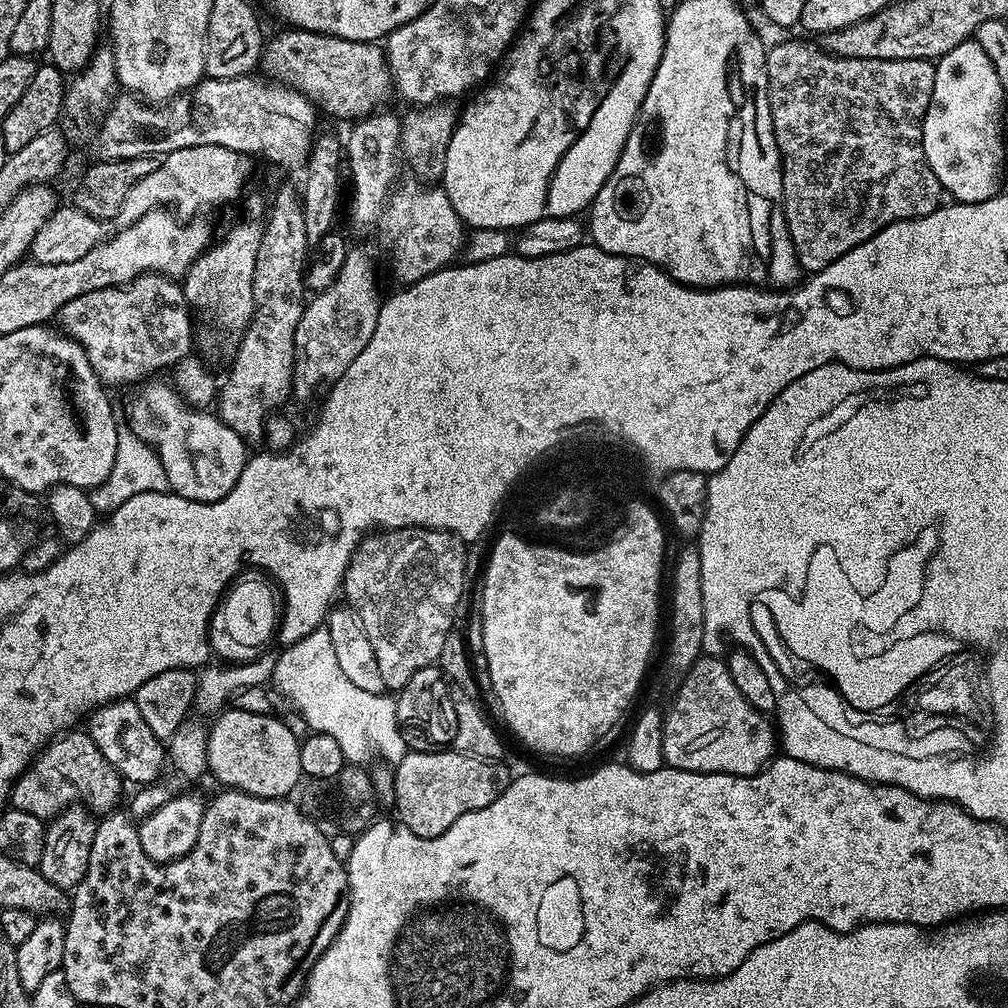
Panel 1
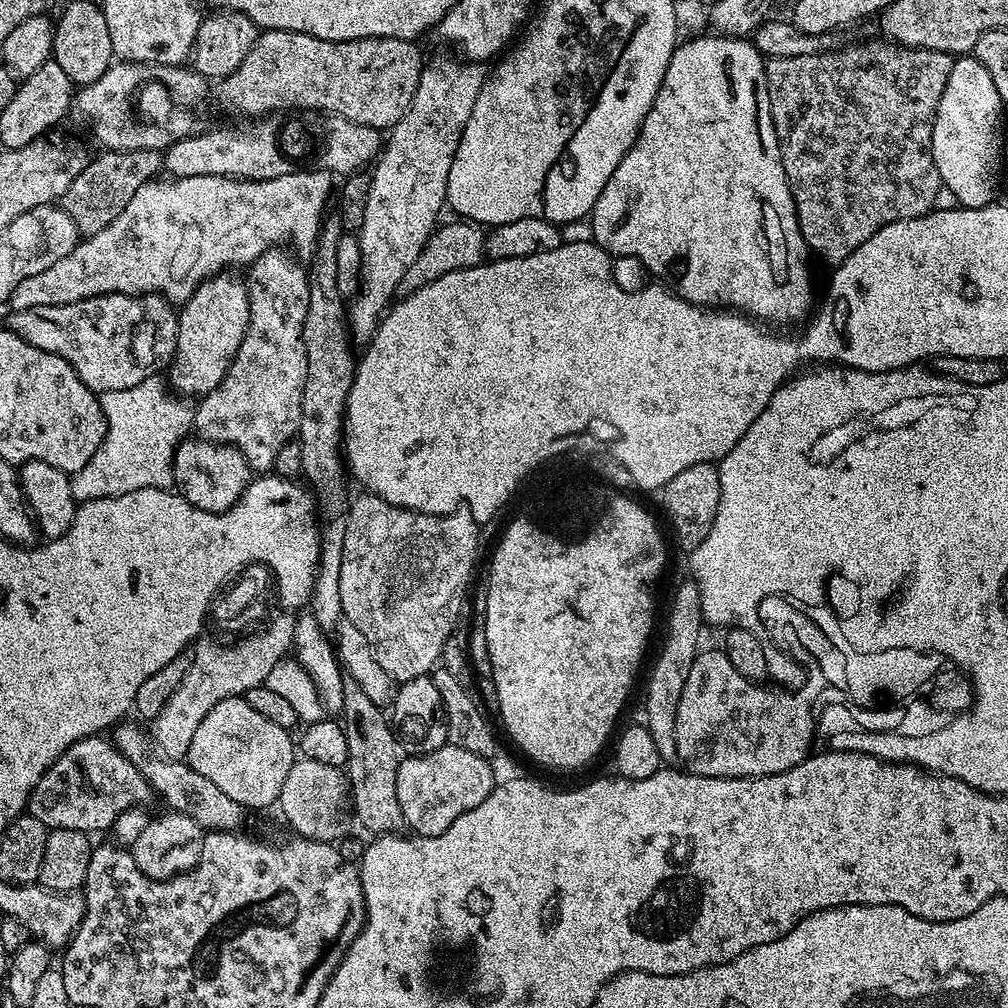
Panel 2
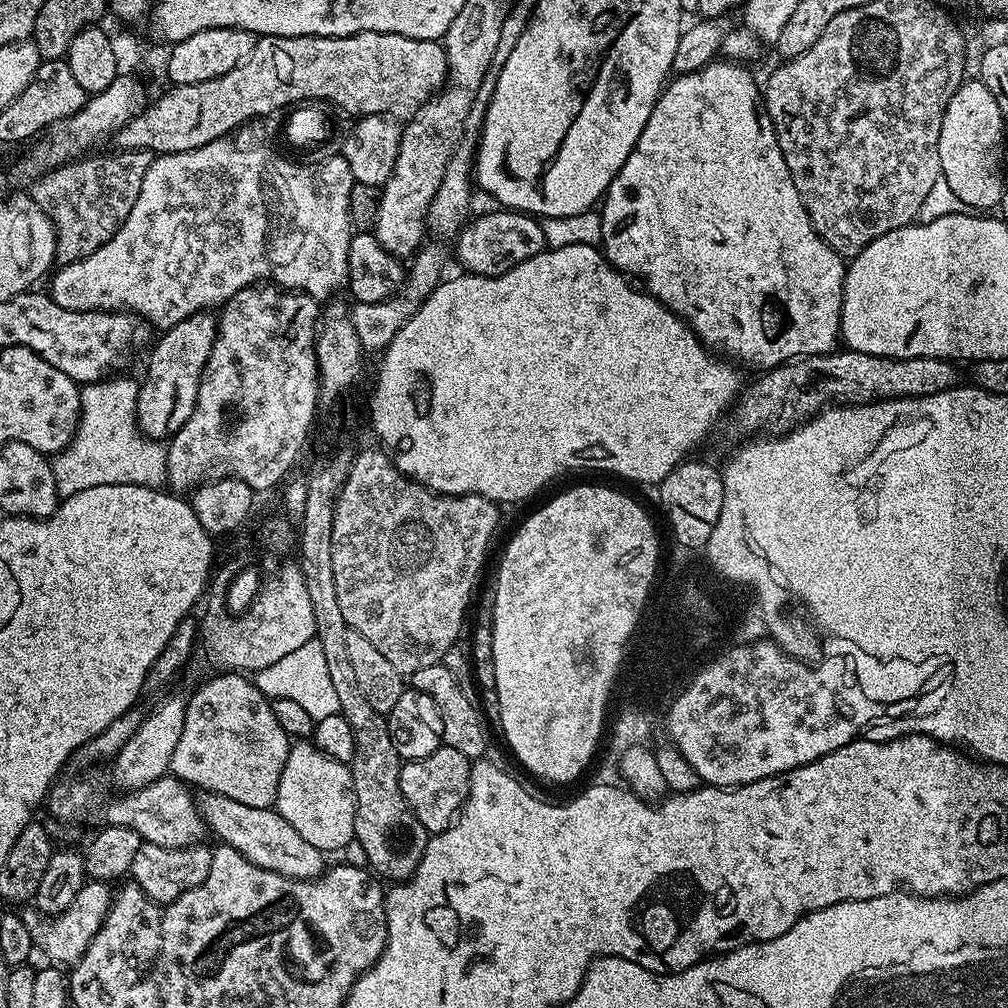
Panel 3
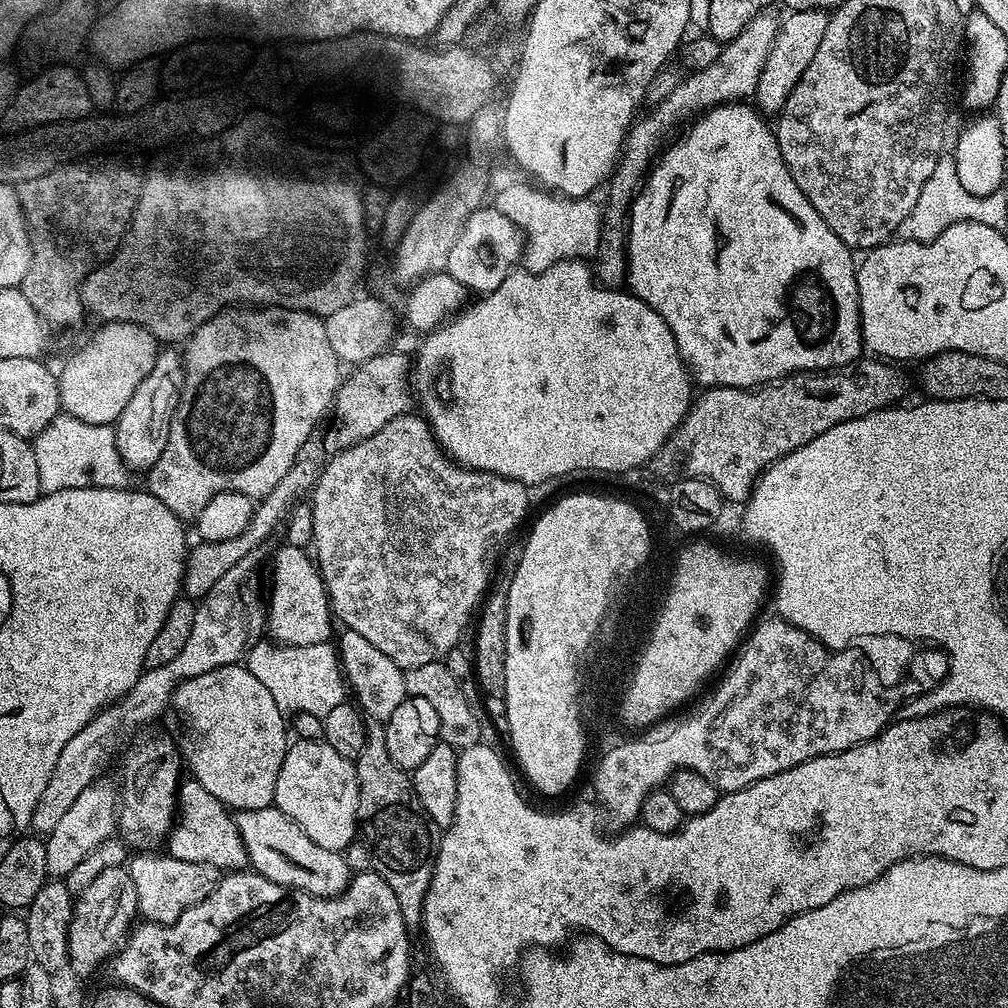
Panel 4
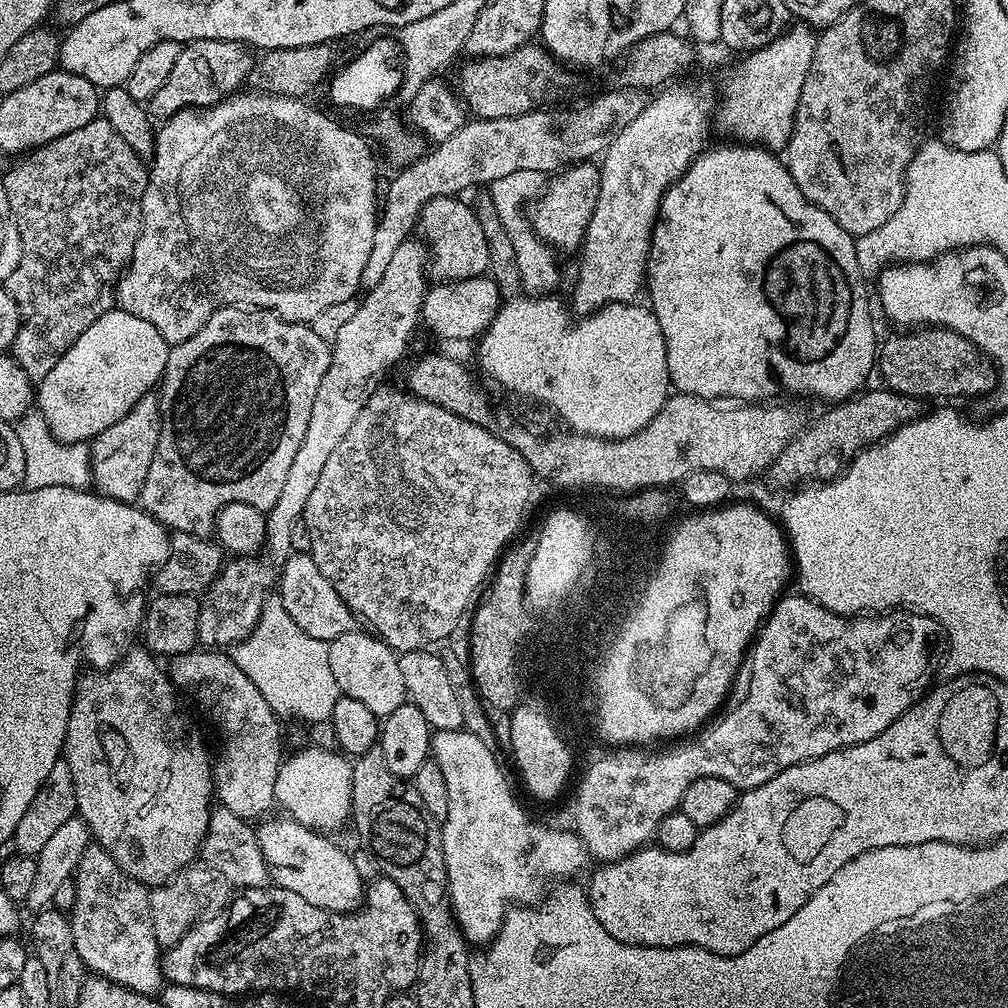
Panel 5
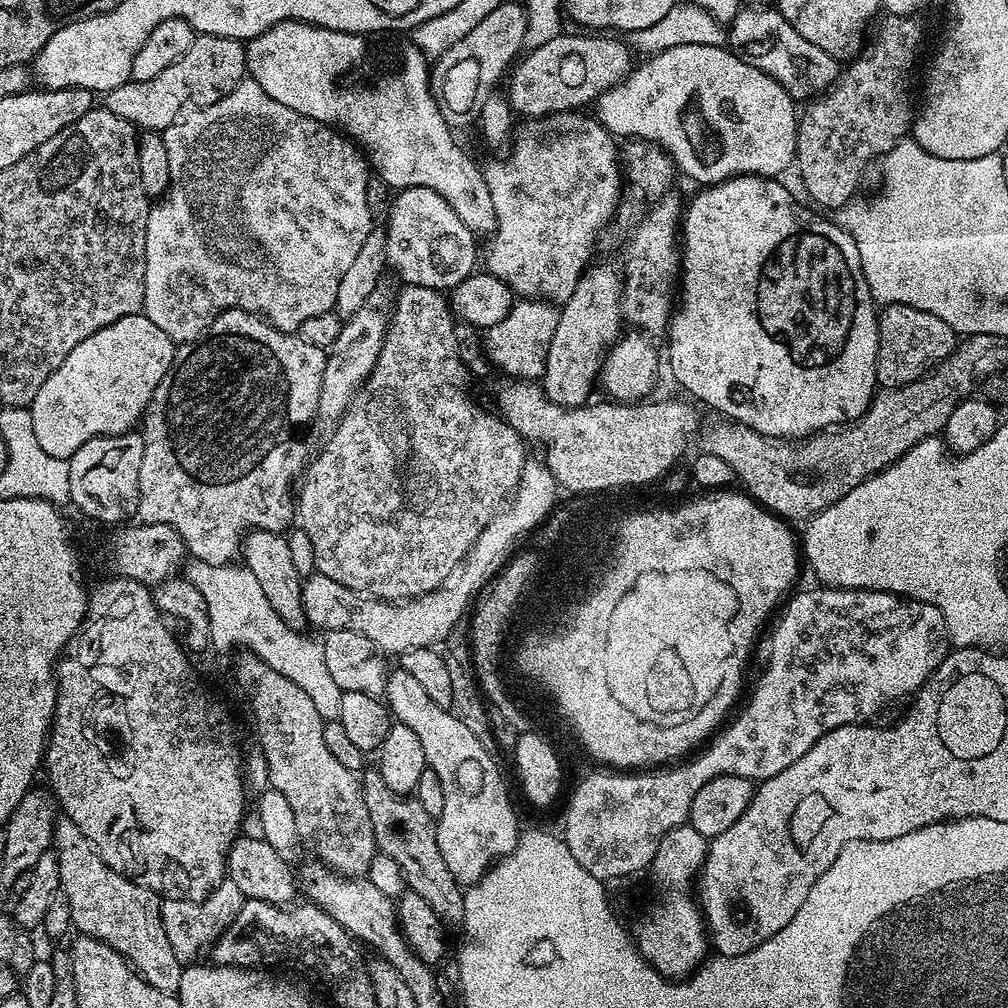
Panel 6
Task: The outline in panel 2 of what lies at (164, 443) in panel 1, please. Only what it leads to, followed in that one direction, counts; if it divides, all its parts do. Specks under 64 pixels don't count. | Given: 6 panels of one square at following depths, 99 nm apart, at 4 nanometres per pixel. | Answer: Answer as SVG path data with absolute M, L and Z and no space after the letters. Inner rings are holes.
M185 438L176 447L172 463L174 488L185 500L207 512L225 512L248 488L254 479L252 467L236 448L205 442L199 438Z

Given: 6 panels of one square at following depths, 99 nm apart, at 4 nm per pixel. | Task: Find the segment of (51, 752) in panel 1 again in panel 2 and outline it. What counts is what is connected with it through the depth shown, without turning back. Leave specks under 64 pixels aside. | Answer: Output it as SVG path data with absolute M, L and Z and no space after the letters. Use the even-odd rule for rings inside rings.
M100 734L87 736L66 749L58 758L58 762L54 762L54 766L50 766L50 770L46 770L42 778L38 778L38 786L34 786L34 790L28 795L27 815L38 818L38 822L45 824L49 830L65 828L95 834L107 833L118 814L147 805L147 800L153 799L154 796L147 778L140 773L138 765L119 752L111 739L103 740L104 738Z

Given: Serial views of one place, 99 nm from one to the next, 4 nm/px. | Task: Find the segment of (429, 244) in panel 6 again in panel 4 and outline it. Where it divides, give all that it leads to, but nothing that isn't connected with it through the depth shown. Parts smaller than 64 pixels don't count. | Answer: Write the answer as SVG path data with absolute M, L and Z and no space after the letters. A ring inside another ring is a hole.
M483 206L474 210L464 221L457 240L450 247L446 270L458 278L458 282L462 282L469 293L493 292L521 263L523 252L524 237L518 226L493 206Z

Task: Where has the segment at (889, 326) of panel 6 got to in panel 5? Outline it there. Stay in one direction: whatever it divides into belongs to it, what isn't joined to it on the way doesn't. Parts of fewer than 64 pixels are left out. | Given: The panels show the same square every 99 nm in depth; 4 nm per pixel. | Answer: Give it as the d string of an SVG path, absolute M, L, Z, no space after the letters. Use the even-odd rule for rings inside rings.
M920 326L915 330L904 330L901 336L892 336L878 348L878 376L885 380L887 387L903 396L976 396L983 398L996 387L998 372L991 360L975 348L969 340L962 338L949 328L939 326Z

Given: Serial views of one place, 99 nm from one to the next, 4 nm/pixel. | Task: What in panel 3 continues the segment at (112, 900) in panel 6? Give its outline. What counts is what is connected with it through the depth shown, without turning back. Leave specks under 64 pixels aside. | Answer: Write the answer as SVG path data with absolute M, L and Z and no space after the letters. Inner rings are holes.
M88 880L78 890L74 902L62 910L62 914L45 917L34 906L24 906L19 909L18 915L22 918L22 923L26 925L26 930L30 930L30 938L37 953L41 952L45 956L47 963L52 966L59 966L64 970L71 968L80 961L82 954L86 954L86 946L98 934L102 922L112 905L113 889L102 880Z

